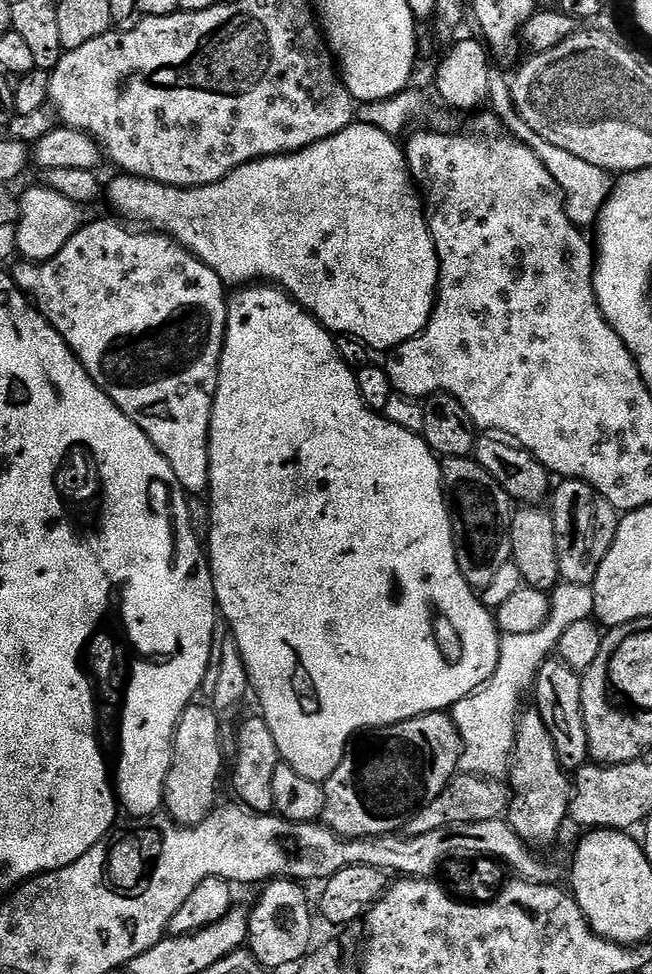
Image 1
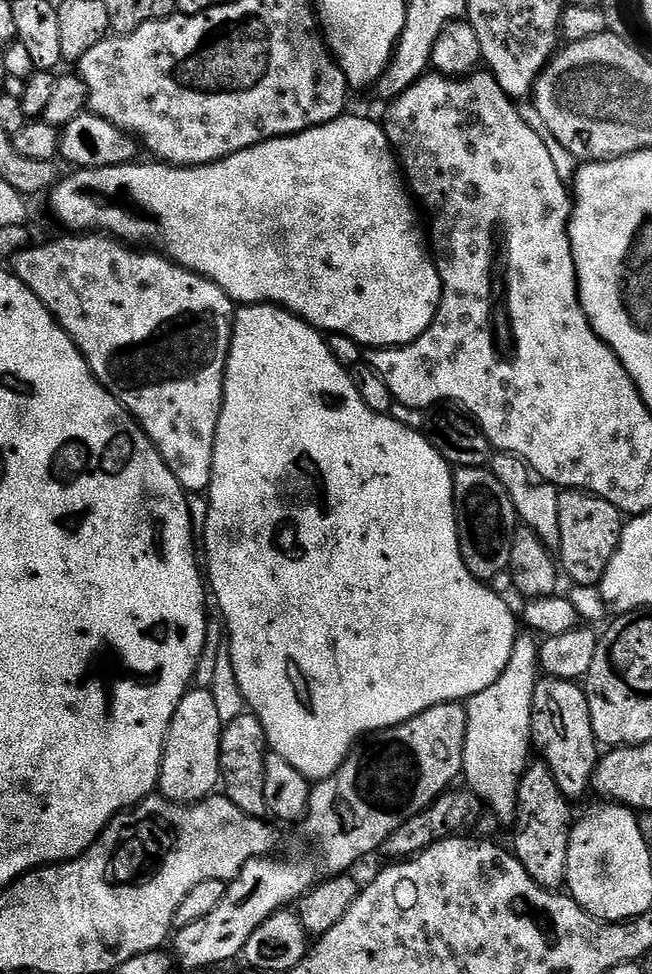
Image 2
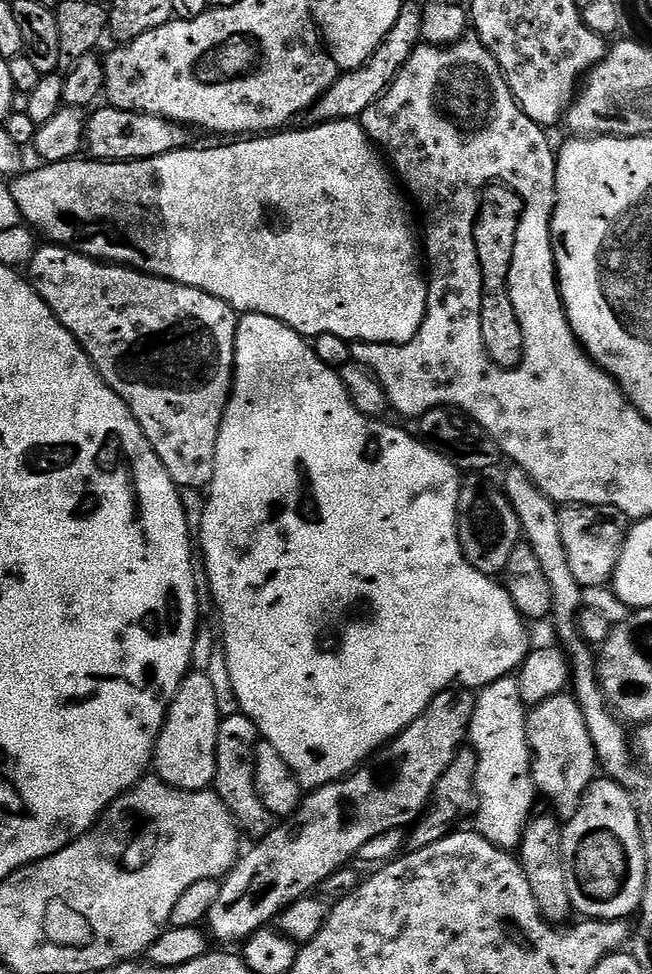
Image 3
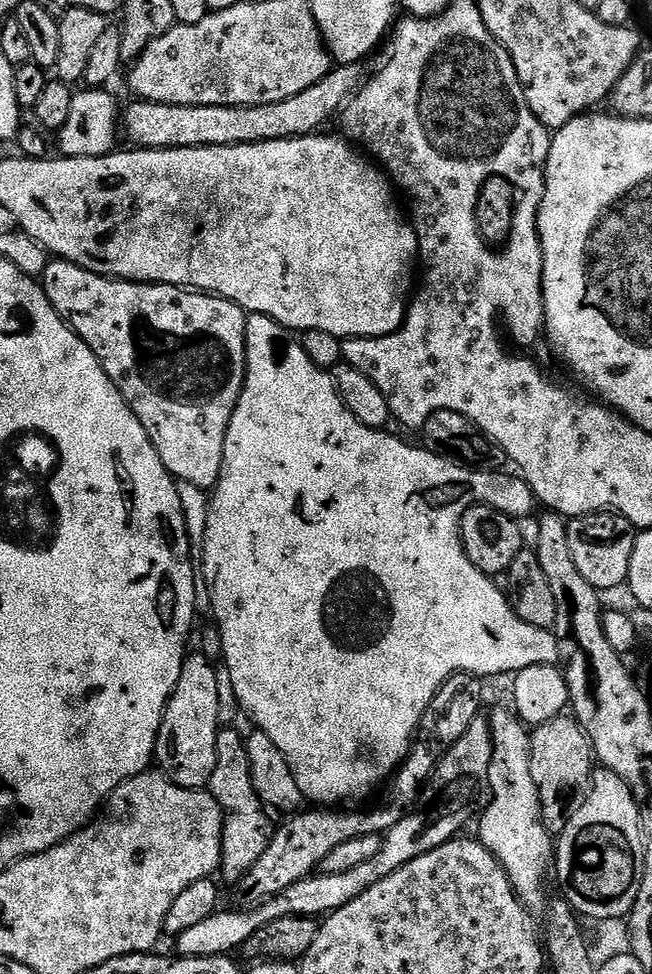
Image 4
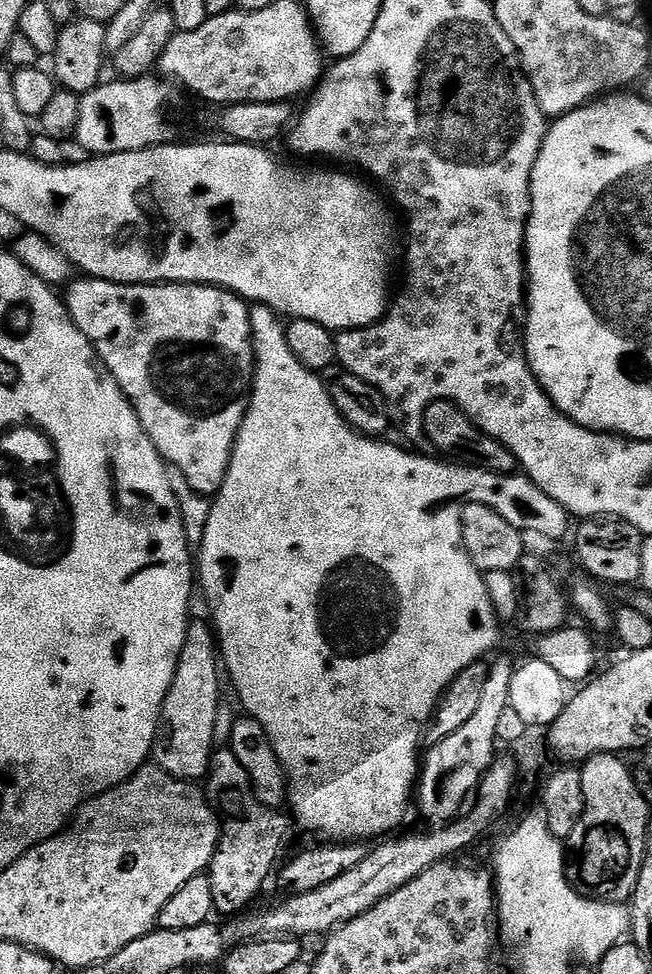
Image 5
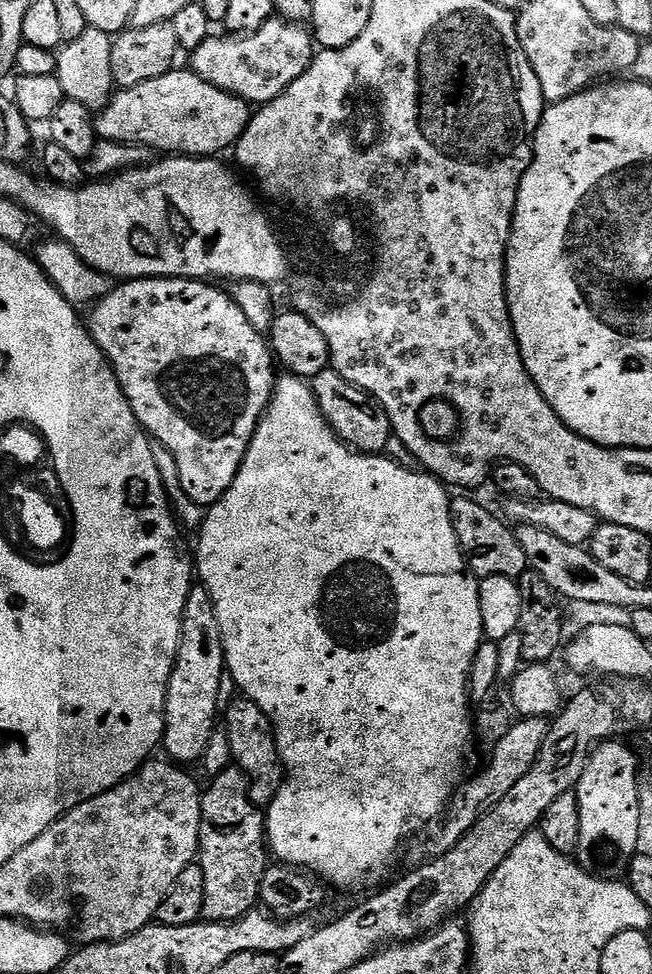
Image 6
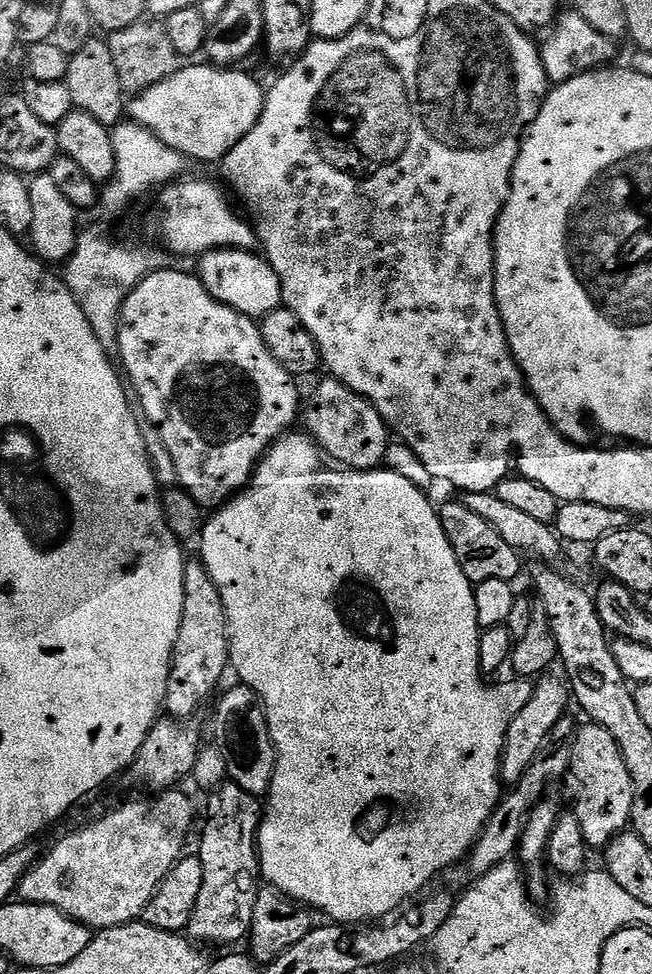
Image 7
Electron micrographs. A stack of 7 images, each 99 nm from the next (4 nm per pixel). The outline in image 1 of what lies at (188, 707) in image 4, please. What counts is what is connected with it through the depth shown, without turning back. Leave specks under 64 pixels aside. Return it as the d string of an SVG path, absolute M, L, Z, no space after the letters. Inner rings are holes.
M194 702L182 714L176 727L176 736L172 739L172 769L164 783L163 807L168 808L167 815L177 824L197 824L211 814L217 807L216 791L220 788L220 720L211 707L203 708L200 702Z

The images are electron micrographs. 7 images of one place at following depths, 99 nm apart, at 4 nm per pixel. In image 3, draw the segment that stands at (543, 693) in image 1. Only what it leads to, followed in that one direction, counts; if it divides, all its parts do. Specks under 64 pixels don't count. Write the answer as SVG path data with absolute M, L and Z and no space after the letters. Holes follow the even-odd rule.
M571 694L546 698L529 711L526 730L532 755L532 781L536 783L537 793L552 803L551 811L561 821L570 821L578 814L584 795L598 776L594 742L590 742L586 718L582 718L582 706Z

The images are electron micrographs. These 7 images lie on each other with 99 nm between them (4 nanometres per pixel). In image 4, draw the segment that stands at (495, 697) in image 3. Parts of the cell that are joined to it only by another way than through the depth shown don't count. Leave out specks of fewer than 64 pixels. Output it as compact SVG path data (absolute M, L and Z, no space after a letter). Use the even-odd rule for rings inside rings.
M507 706L493 710L488 720L488 730L492 733L488 779L490 799L478 816L478 839L486 846L486 850L490 850L490 854L494 854L494 858L498 858L520 901L529 909L535 910L540 903L545 903L544 879L550 876L554 864L554 840L544 827L538 786L534 786L534 774L530 774L530 728Z

